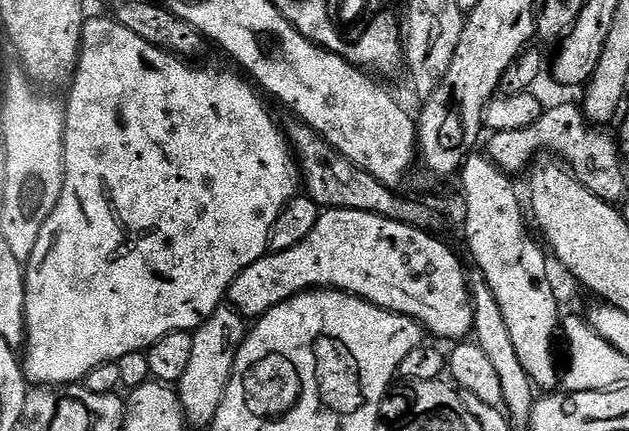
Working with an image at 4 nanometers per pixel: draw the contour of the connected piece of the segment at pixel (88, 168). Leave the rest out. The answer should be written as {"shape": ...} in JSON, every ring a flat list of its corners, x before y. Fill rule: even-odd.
{"shape":[[113,16,94,17,91,21,89,18,83,24,78,67,68,89,70,102,64,105,62,146,66,152,66,184,48,223,44,223,44,231,40,231,36,251,32,251,24,269,26,341,30,345,26,357,24,353,24,372,31,382,38,385,78,383,96,367,109,361,118,362,129,353,141,353,172,331,193,331,203,325,227,300,230,285,240,271,266,256,270,249,270,228,280,219,280,211,284,211,293,197,299,196,300,165,288,144,287,134,286,137,282,134,281,127,258,98,259,90,238,73,193,69,178,57,181,56,124,27]]}

